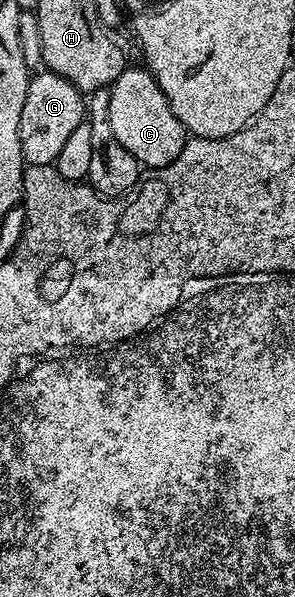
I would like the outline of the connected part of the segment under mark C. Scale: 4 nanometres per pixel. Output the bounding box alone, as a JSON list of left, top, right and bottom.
[108,66,187,170]

